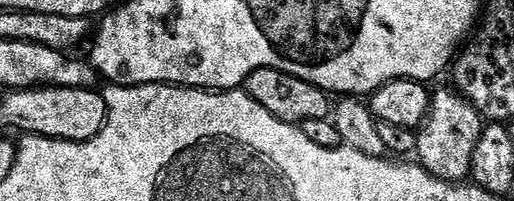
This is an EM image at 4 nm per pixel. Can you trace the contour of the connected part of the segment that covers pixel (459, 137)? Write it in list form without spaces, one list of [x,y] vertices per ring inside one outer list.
[[[455,89],[440,90],[431,95],[428,111],[416,130],[416,149],[414,151],[419,165],[436,178],[457,184],[463,183],[472,173],[472,153],[484,131],[486,122],[480,113],[457,94]]]

